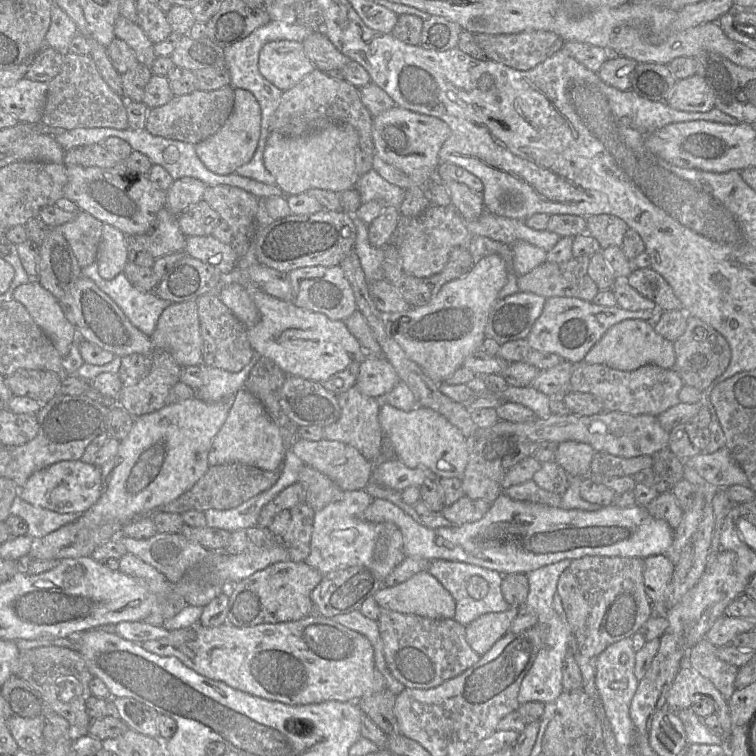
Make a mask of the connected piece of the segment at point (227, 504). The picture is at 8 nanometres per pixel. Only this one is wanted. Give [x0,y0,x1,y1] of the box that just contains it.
[153,462,284,514]

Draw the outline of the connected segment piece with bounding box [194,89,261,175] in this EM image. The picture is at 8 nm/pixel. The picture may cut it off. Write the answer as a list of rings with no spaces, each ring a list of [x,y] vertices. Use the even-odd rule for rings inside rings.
[[[234,89],[234,108],[223,125],[214,135],[194,144],[197,156],[212,172],[219,175],[234,173],[254,156],[261,134],[261,107],[255,96],[244,89]]]

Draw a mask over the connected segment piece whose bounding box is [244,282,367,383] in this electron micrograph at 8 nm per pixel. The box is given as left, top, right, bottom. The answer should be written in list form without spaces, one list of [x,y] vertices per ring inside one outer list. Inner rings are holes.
[[[251,282],[244,287],[260,313],[259,322],[247,328],[251,348],[261,357],[272,360],[287,375],[322,383],[351,363],[361,363],[366,358],[367,353],[344,321],[332,320],[323,313],[298,307],[292,301],[272,297]]]

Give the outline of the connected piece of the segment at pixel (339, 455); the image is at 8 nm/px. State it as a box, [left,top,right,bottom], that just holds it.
[290,438,375,491]

